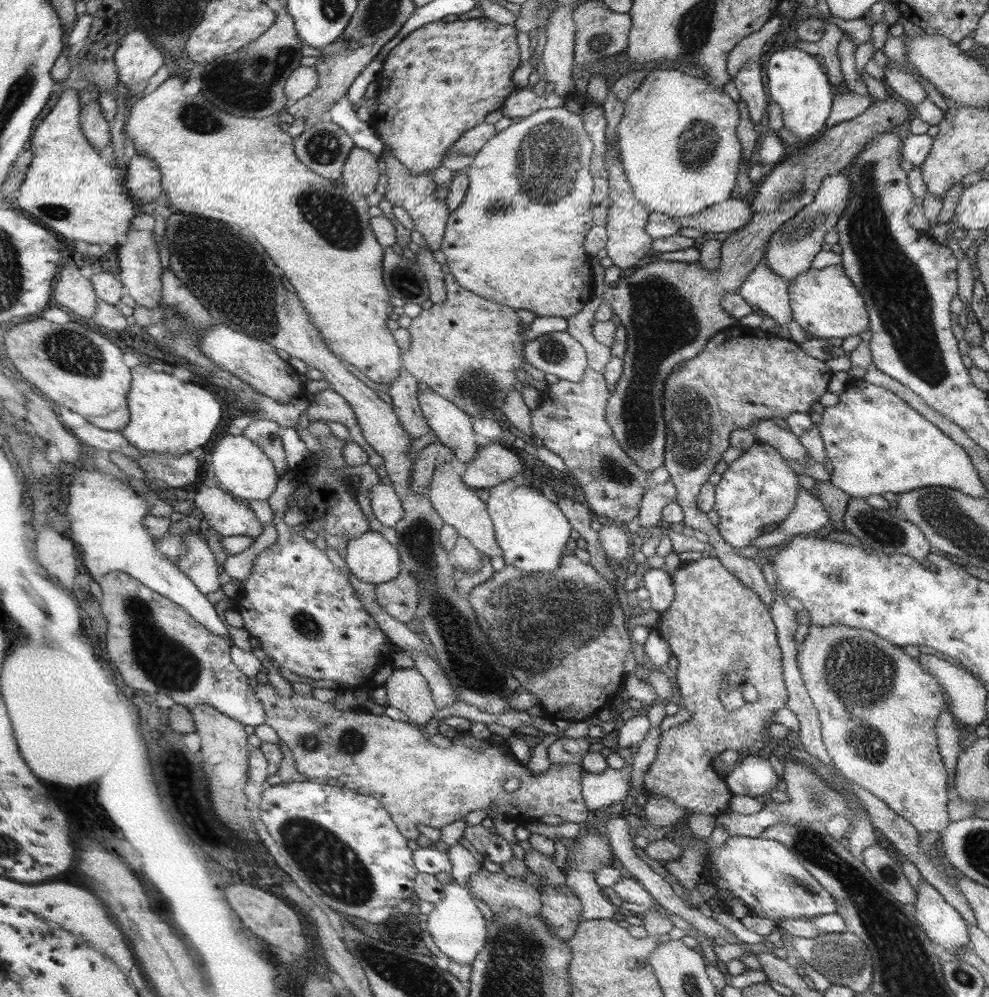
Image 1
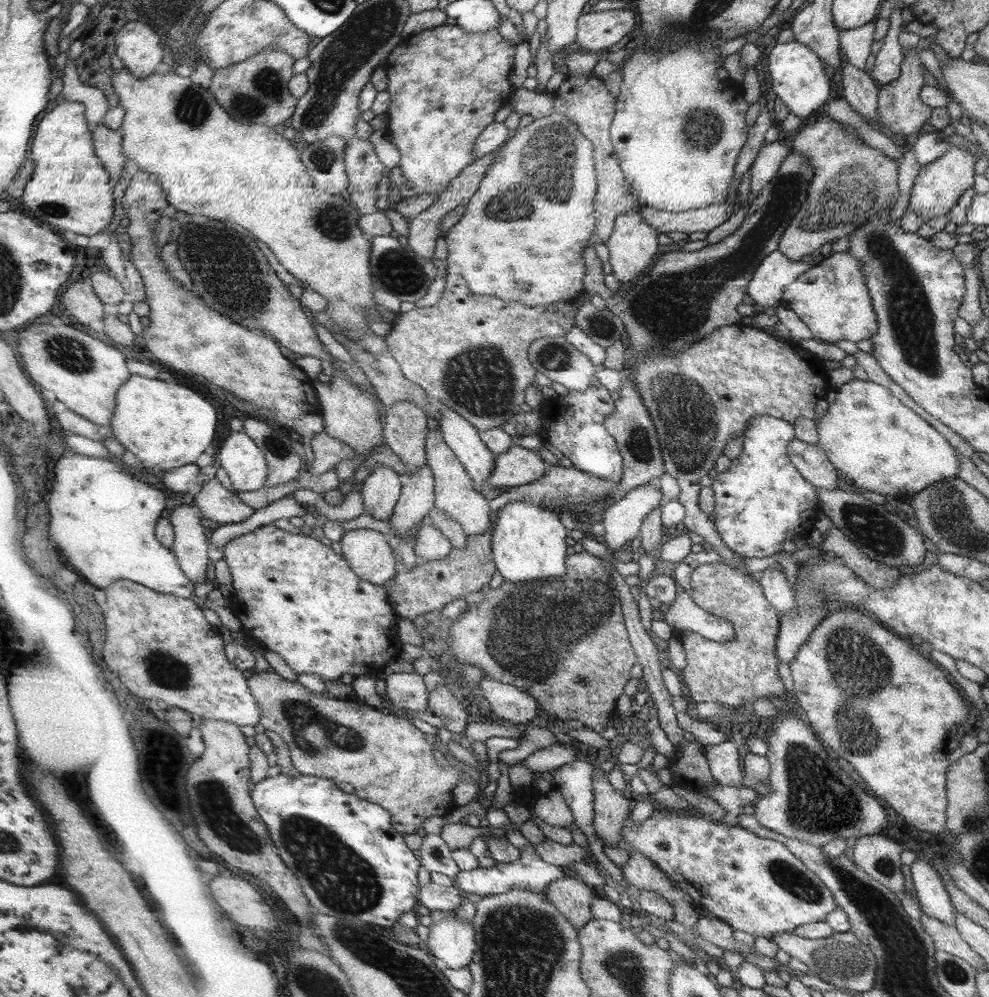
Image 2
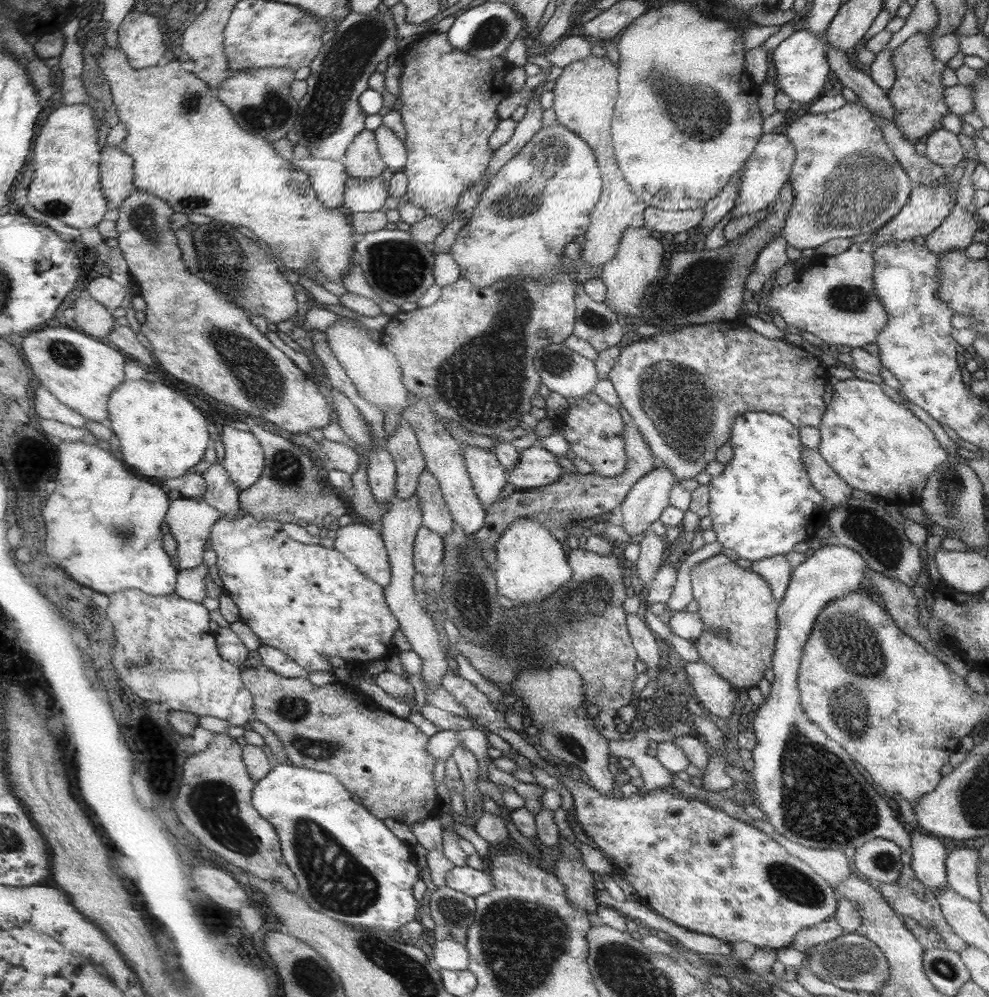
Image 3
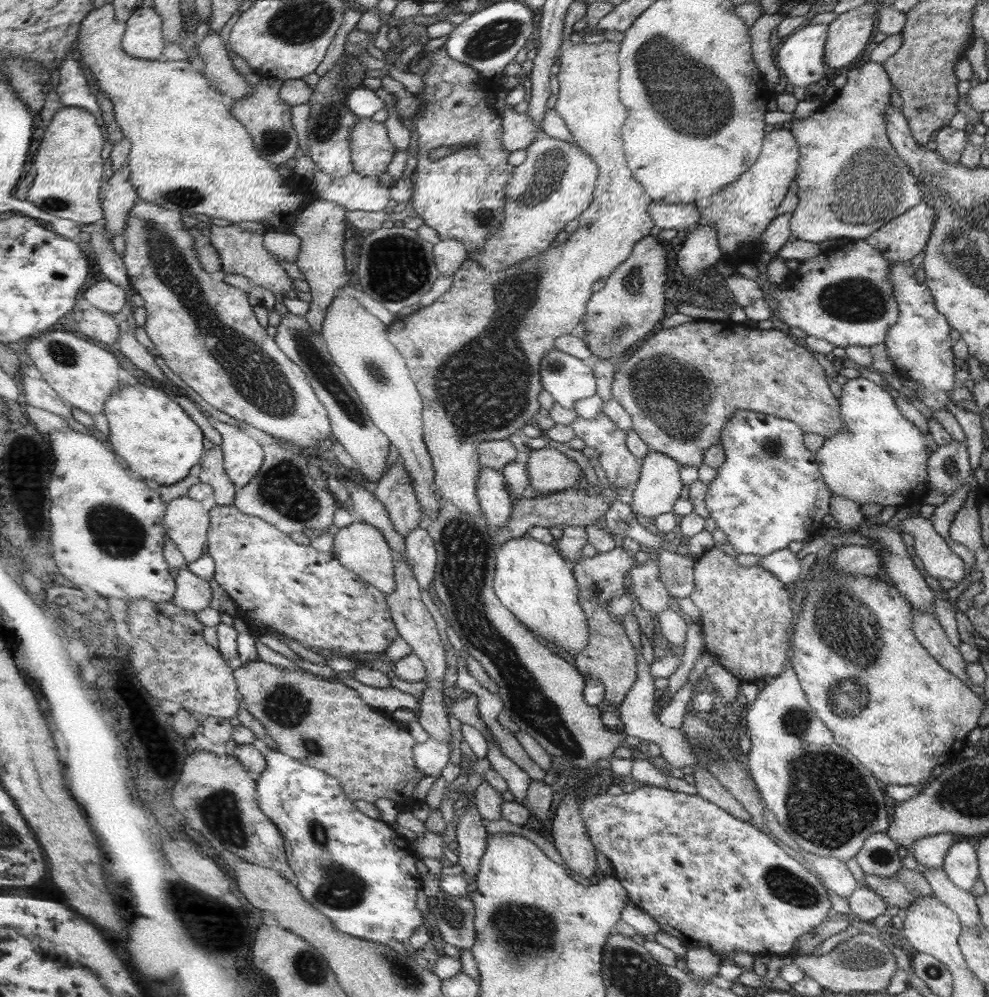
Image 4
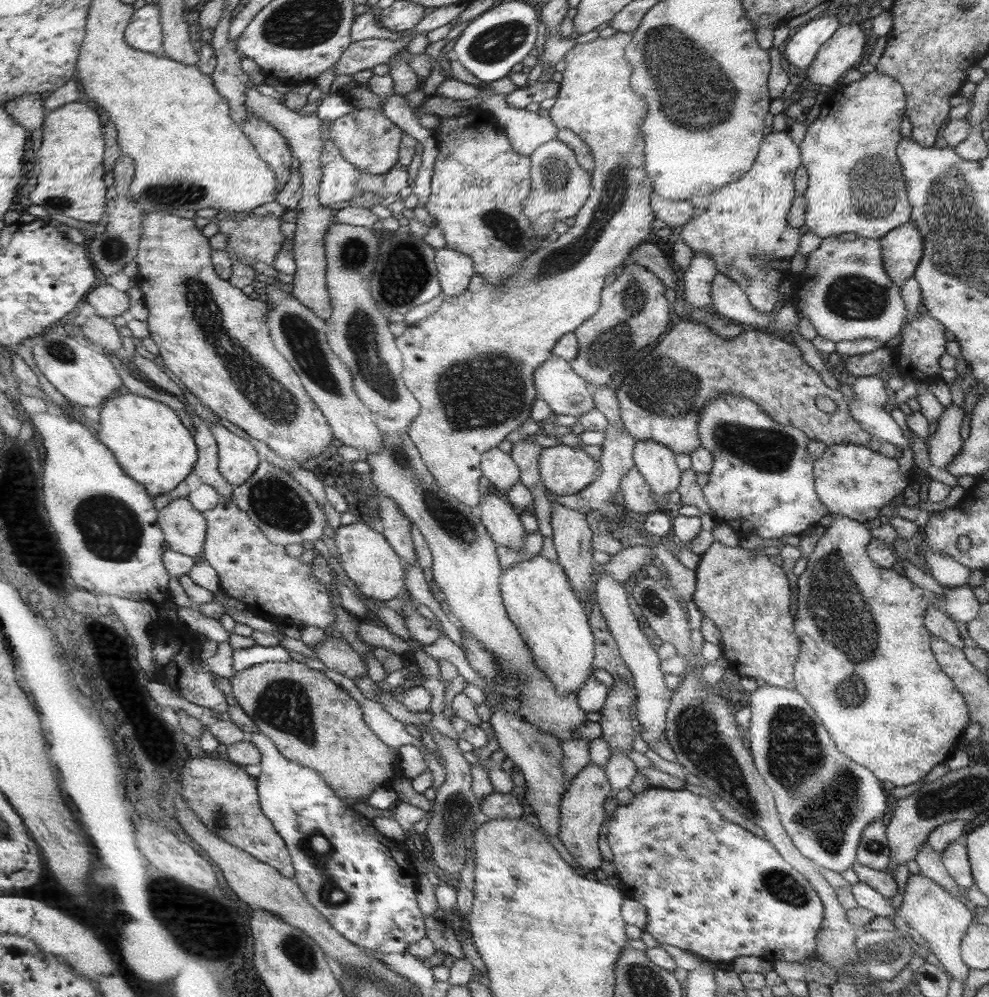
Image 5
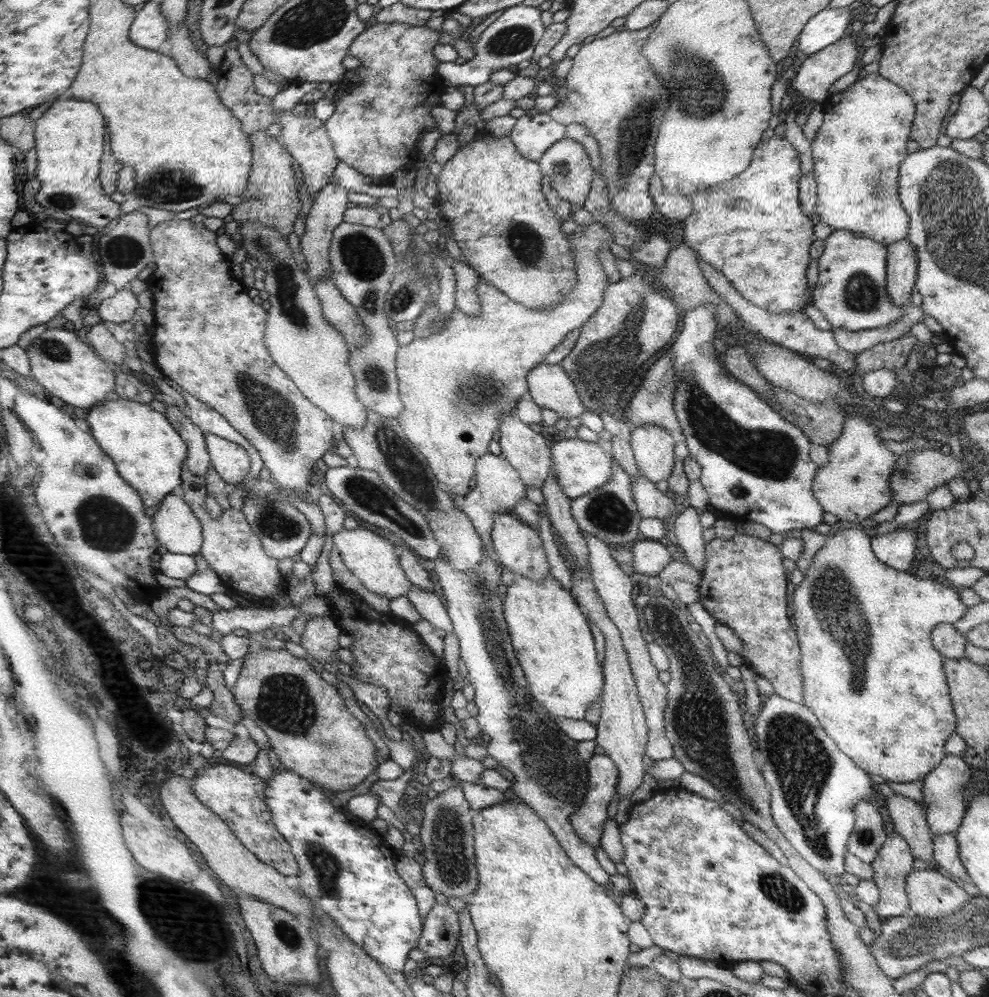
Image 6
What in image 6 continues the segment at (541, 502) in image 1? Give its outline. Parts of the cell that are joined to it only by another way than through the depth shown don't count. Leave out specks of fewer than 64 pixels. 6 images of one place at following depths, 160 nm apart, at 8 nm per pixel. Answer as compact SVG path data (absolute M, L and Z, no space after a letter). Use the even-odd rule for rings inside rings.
M551 574L541 582L518 575L507 588L504 601L512 643L520 665L524 668L533 698L541 702L553 717L585 720L593 703L601 702L606 685L606 674L604 665L599 662L599 652L595 648L595 638L593 638L589 621L573 593L562 586L562 583Z

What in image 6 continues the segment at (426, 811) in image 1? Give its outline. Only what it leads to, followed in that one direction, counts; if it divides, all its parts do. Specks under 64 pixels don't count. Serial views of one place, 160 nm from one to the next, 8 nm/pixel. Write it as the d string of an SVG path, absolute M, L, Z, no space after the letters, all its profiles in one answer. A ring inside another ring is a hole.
M263 647L258 652L251 652L244 660L243 670L233 692L236 701L268 734L271 748L279 755L281 764L328 793L353 790L379 766L375 762L377 748L367 736L363 724L349 712L345 700L337 693L337 688L323 680L303 657L297 658L286 649Z

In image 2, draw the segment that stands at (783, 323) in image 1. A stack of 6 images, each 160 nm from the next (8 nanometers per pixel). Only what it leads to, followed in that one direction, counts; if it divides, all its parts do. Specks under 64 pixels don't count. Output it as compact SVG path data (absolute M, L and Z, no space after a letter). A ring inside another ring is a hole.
M774 250L763 258L754 271L751 281L746 285L746 298L755 303L756 308L775 308L781 304L784 287L816 265L817 262L793 262L778 250Z

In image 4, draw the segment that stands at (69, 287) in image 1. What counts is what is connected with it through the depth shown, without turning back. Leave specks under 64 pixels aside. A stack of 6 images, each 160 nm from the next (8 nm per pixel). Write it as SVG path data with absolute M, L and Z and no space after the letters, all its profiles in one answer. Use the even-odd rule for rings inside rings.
M91 306L82 311L81 319L74 324L77 326L75 332L82 333L84 337L95 338L96 341L107 345L117 346L121 331L119 322L113 315Z

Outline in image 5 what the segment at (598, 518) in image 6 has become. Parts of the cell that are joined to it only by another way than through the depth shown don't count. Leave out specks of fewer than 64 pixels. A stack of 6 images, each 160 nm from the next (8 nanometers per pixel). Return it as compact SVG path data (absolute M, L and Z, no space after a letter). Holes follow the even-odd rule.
M610 424L605 433L606 436L602 443L602 454L599 458L602 465L599 478L595 479L593 484L590 484L579 494L561 496L549 491L548 497L553 503L561 503L563 506L583 514L587 514L591 510L597 510L602 515L605 523L608 524L610 531L613 532L614 529L619 528L627 520L628 506L622 491L622 482L625 476L631 472L631 467L633 466L632 448L634 447L635 439L628 430L622 427L622 424Z

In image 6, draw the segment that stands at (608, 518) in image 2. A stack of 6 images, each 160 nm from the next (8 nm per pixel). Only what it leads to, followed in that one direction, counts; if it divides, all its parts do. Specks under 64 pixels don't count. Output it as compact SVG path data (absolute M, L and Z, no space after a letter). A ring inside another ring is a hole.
M657 425L636 426L631 432L632 455L641 476L652 483L666 480L673 466L676 437Z

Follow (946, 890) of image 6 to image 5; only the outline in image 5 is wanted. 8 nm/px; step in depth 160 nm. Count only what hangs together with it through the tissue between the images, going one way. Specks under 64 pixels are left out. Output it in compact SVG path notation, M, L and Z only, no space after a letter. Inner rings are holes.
M919 873L908 875L897 914L927 941L931 952L947 970L950 979L963 981L968 975L969 968L960 959L960 940L973 921L972 912L963 902L949 896L949 892L945 892L929 878Z

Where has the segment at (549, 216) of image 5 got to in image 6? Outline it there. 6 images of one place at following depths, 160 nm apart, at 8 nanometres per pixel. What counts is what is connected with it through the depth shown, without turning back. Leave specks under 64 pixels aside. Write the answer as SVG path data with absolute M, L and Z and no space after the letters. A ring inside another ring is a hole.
M565 137L546 152L539 164L559 198L570 204L585 203L589 198L596 172L583 143Z

